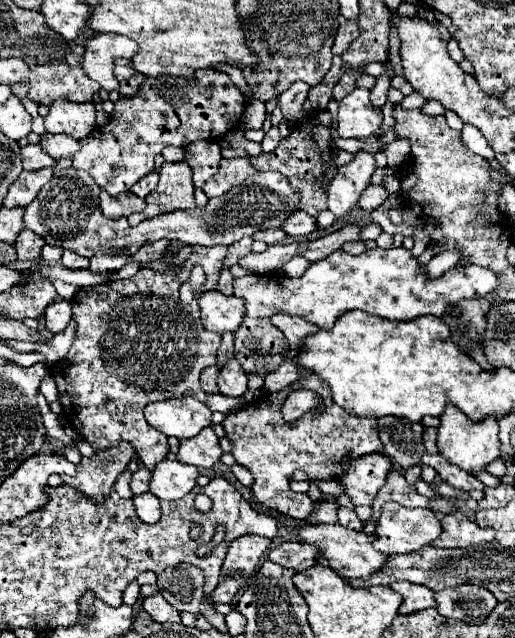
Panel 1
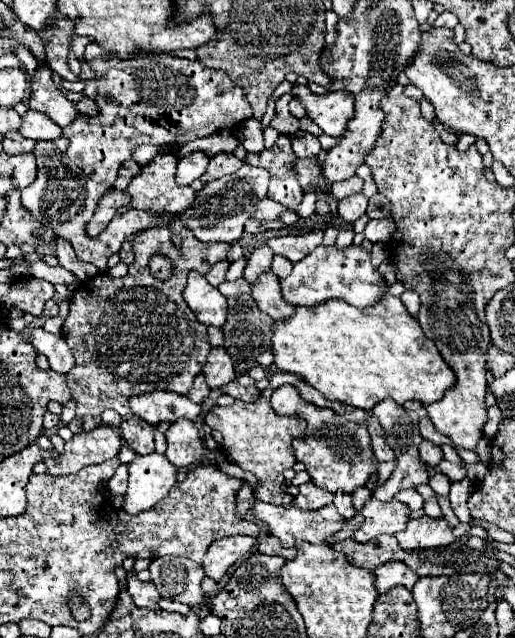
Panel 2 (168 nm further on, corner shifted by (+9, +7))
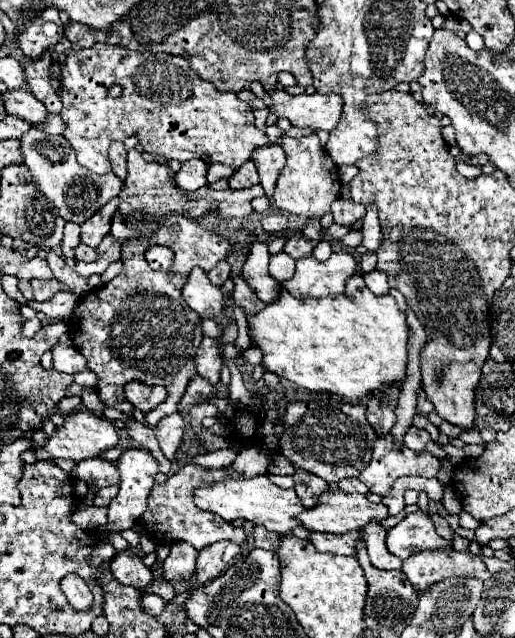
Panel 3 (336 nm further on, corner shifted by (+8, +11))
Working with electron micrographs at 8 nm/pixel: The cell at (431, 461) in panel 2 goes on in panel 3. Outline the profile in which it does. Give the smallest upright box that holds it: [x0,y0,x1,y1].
[404,427,430,451]

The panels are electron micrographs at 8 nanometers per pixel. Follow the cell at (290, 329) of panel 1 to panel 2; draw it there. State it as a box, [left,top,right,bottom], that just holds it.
[253,271,295,321]

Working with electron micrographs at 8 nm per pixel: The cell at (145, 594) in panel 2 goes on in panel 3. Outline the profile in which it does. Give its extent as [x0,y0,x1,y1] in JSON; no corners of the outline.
[110,549,152,589]

